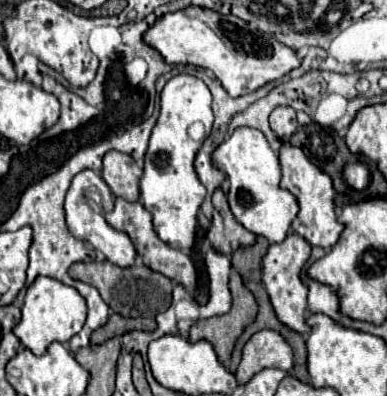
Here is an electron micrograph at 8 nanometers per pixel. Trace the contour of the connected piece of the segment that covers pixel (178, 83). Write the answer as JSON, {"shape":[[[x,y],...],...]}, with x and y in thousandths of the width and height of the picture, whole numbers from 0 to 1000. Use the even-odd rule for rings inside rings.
{"shape":[[[455,187],[444,192],[429,217],[419,222],[413,237],[413,293],[403,303],[403,318],[393,328],[388,343],[388,369],[377,379],[372,394],[372,439],[362,449],[362,500],[377,530],[393,535],[398,545],[398,581],[413,596],[419,611],[429,611],[434,621],[455,626],[455,631],[491,631],[501,621],[501,601],[506,601],[506,540],[517,530],[517,515],[527,510],[532,495],[532,475],[522,470],[506,429],[501,429],[501,399],[517,379],[517,369],[527,364],[527,354],[537,348],[543,328],[548,328],[548,237],[537,227],[537,217],[496,192],[496,187]],[[496,318],[517,318],[517,348],[491,343],[496,338]]]}

